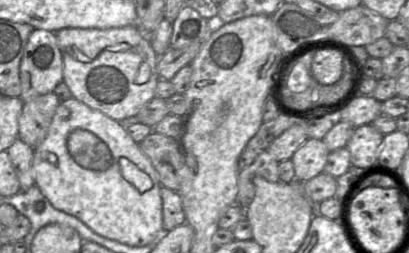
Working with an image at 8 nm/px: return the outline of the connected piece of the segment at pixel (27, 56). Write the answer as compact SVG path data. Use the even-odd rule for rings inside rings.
M34 28L28 37L20 61L20 98L25 103L36 96L54 92L55 87L62 81L63 57L57 43L56 33Z

